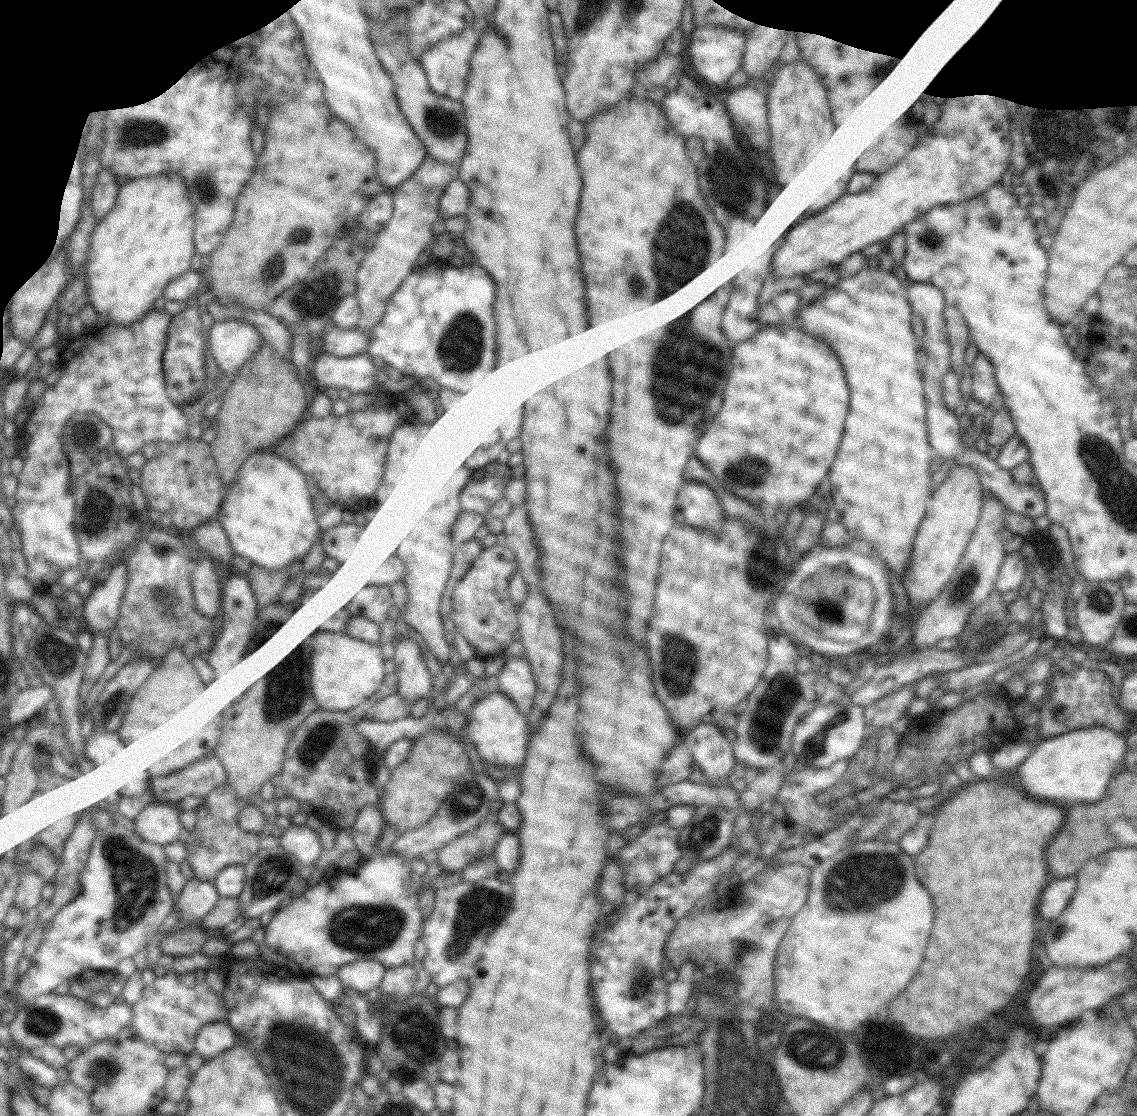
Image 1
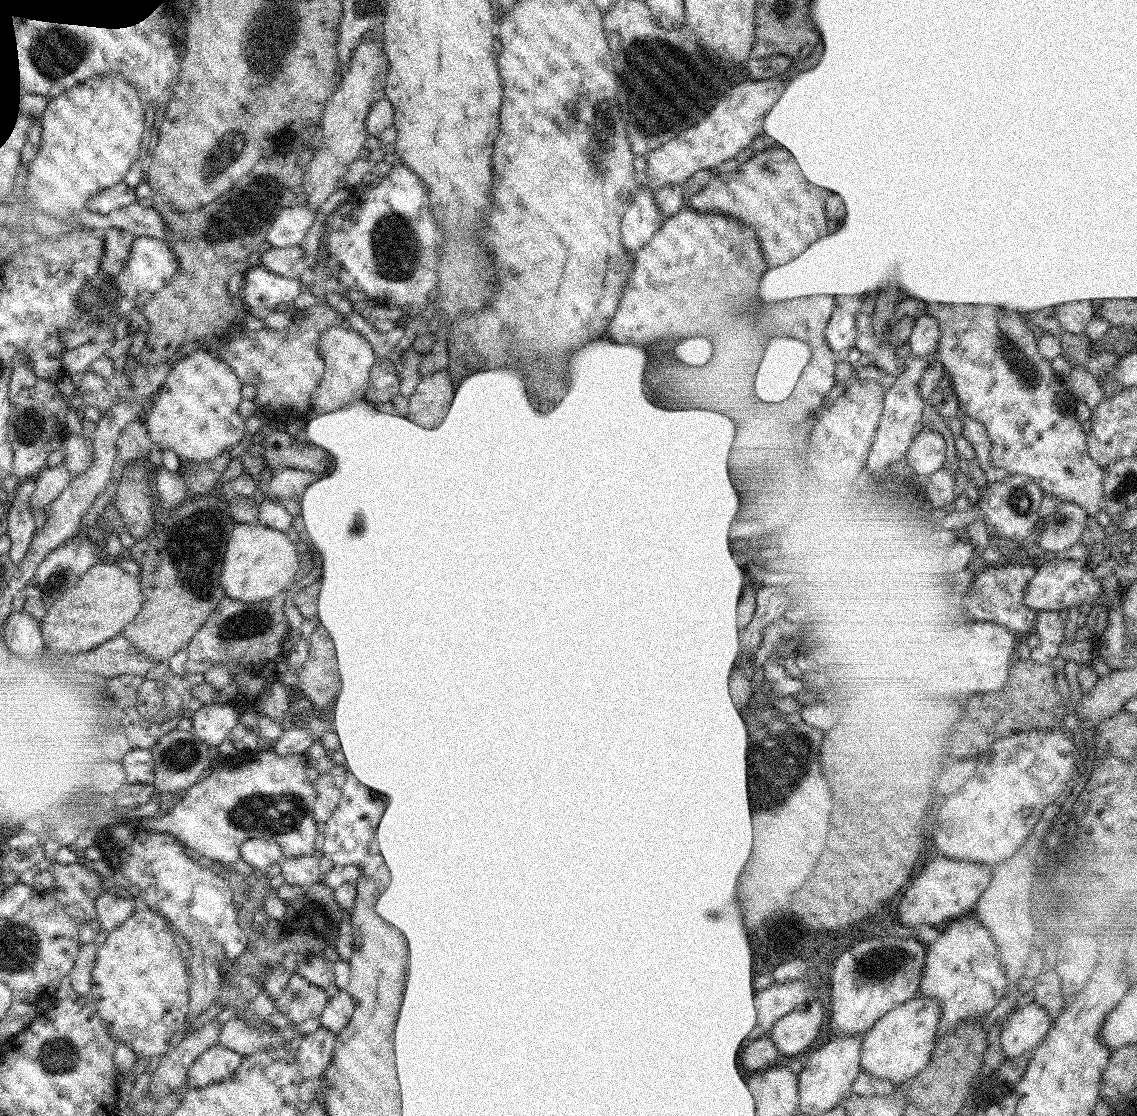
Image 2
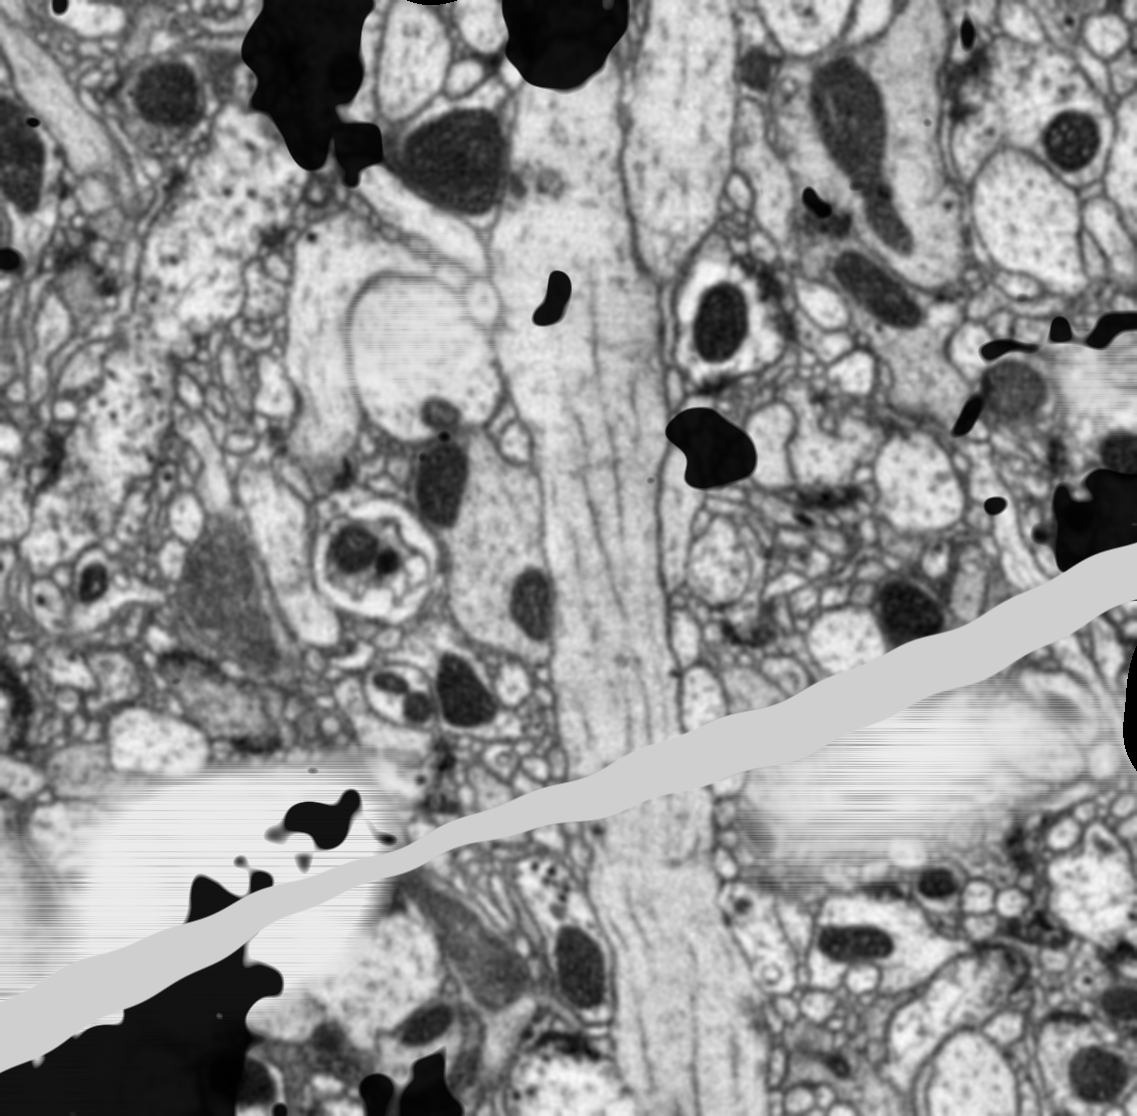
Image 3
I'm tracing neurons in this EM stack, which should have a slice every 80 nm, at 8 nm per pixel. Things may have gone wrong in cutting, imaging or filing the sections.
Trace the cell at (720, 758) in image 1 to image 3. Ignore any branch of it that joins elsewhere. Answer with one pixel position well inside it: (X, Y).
(512, 685)

